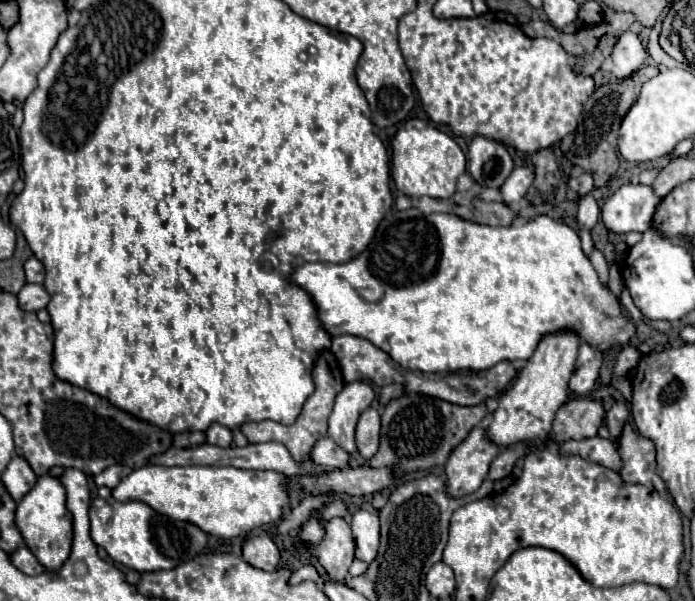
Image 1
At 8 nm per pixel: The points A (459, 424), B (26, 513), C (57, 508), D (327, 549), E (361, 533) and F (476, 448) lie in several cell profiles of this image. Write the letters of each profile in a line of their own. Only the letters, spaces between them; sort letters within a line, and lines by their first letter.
A
B C
D
E
F

